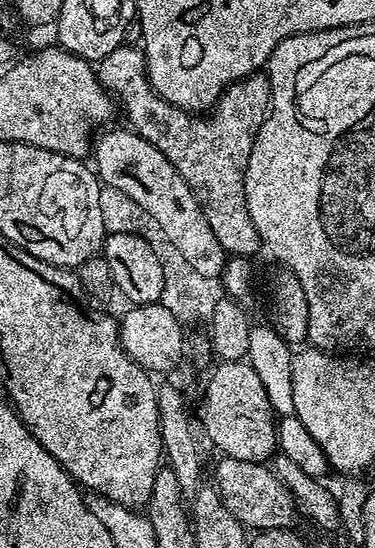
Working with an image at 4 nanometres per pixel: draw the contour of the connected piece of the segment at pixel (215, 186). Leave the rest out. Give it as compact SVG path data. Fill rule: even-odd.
M123 43L111 51L102 61L96 62L95 68L99 83L106 92L125 108L125 117L133 132L138 133L147 143L159 147L163 155L183 175L183 179L192 187L197 200L205 207L207 223L211 223L211 231L225 248L226 254L234 258L249 259L256 249L262 248L261 238L256 235L249 237L229 237L223 222L217 218L217 196L233 197L242 192L240 180L233 181L233 145L248 147L255 143L259 135L259 127L263 127L265 117L269 113L271 87L268 76L264 72L252 73L250 77L231 83L222 91L208 115L188 113L163 99L151 87L149 72L145 66L145 50L137 49L130 43Z

